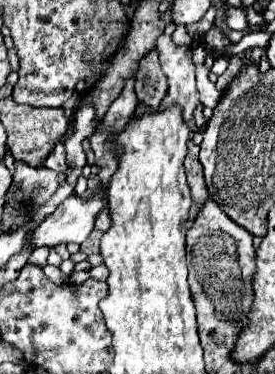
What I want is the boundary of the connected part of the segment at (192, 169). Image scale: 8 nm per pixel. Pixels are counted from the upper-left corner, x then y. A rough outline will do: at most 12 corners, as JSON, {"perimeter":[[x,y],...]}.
{"perimeter":[[187,146],[185,170],[193,204],[189,224],[201,212],[209,194],[203,166],[197,158],[199,146]]}

